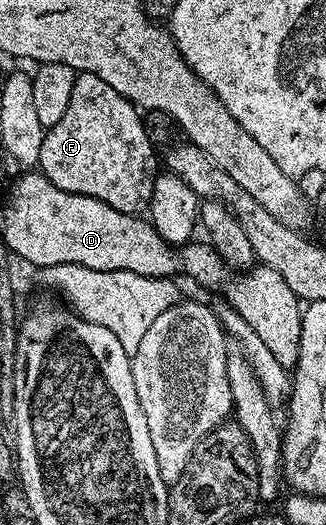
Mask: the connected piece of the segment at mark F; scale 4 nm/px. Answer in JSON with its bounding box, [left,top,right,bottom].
[38,71,158,215]

